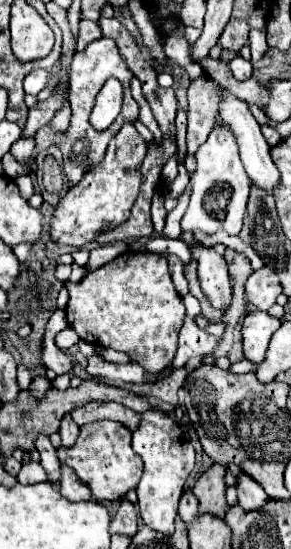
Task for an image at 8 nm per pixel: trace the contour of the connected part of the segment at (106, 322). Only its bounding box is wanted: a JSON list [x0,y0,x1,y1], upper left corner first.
[64,252,186,372]

